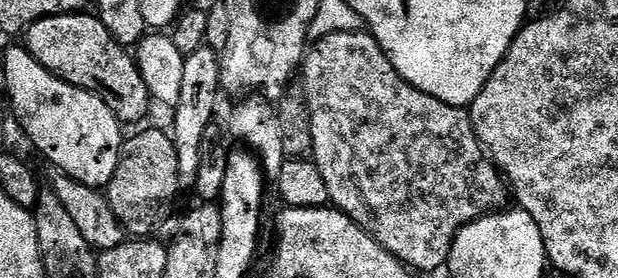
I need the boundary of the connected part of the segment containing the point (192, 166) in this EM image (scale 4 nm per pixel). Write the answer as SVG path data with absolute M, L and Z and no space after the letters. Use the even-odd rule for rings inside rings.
M205 47L196 50L196 54L186 57L184 62L184 79L180 85L180 102L173 105L174 128L172 135L174 145L178 147L178 161L180 162L180 178L182 188L193 189L196 174L200 170L200 146L204 142L207 132L211 131L214 111L218 108L218 96L222 86L222 66L219 53Z

